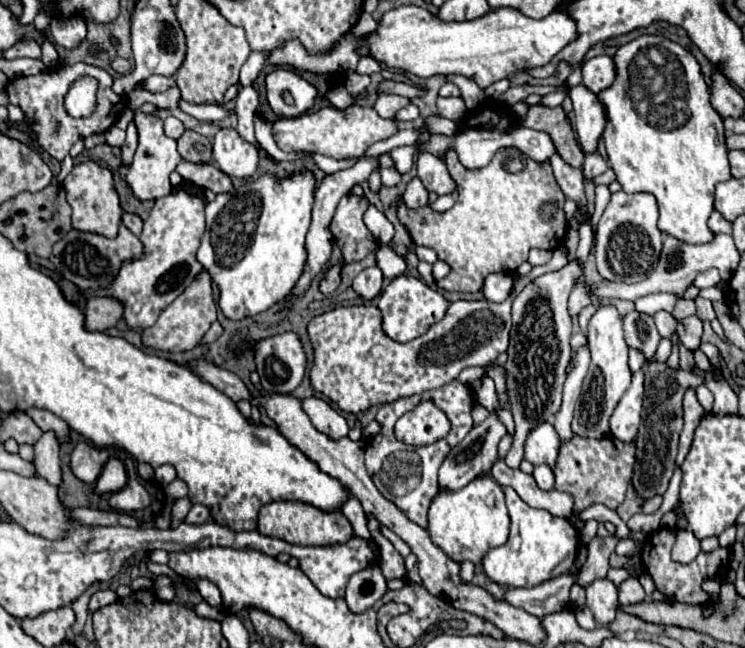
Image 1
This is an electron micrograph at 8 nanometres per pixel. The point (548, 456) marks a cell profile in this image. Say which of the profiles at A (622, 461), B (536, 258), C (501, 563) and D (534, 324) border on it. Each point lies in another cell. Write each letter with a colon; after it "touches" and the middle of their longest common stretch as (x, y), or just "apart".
A: touches (557, 456)
B: apart
C: apart
D: touches (529, 432)

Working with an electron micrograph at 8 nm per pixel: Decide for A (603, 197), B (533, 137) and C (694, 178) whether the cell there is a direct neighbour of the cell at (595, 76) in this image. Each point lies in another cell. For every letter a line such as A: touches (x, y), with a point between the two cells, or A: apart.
A: apart
B: apart
C: touches (613, 79)

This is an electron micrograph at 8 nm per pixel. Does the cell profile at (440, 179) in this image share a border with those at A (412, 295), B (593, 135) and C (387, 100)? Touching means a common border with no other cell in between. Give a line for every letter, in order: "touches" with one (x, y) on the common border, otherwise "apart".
A: apart
B: apart
C: apart

